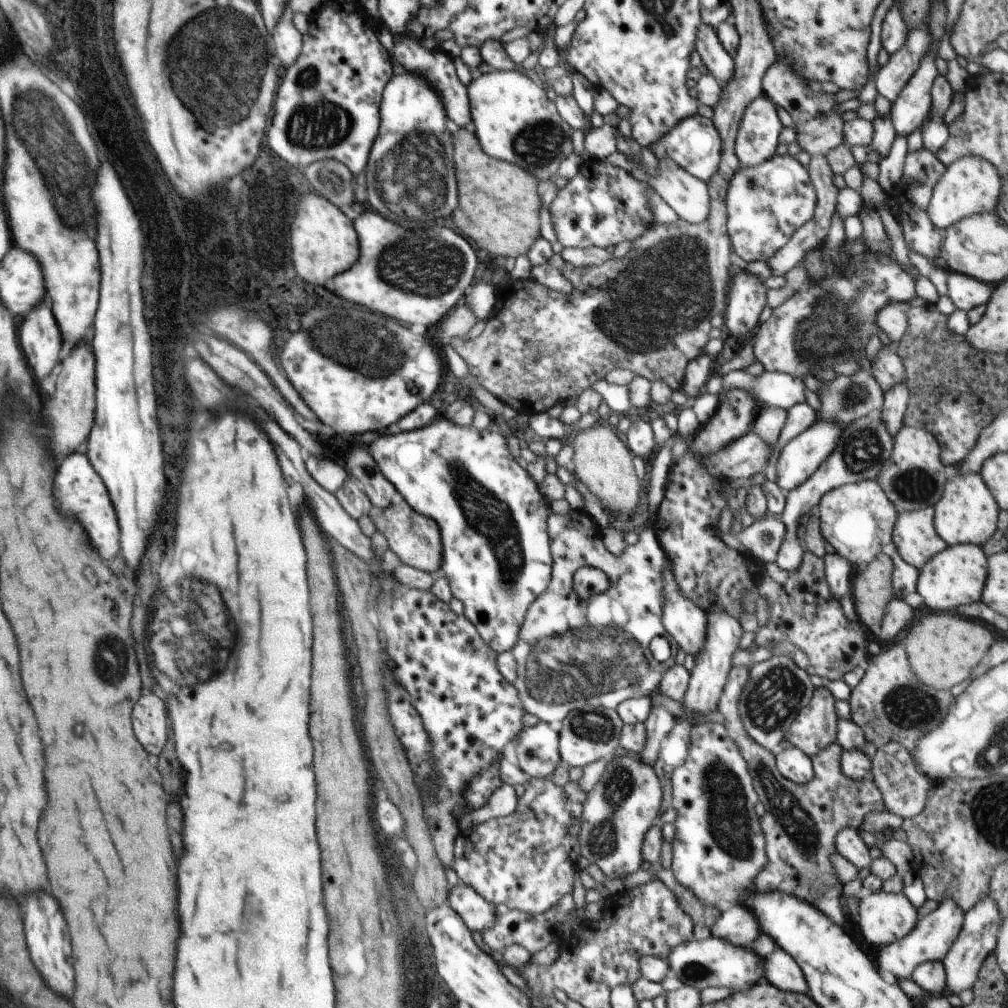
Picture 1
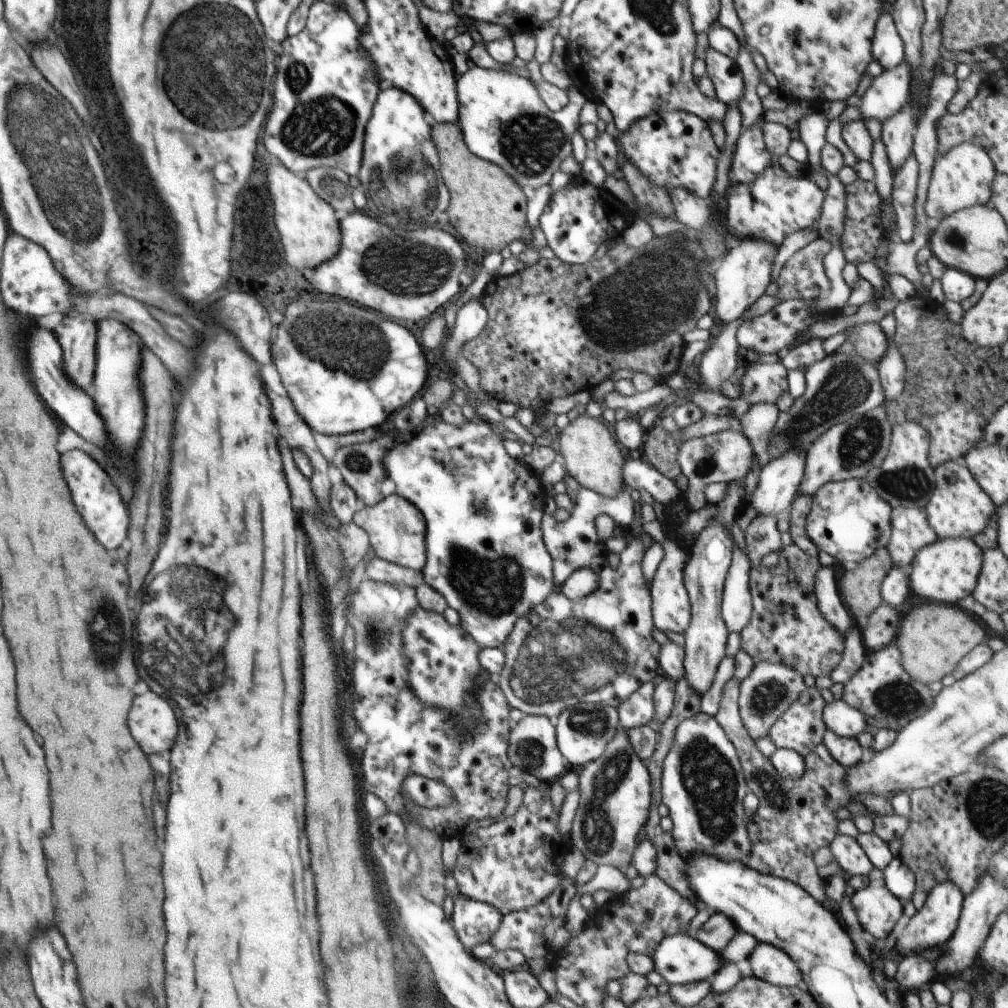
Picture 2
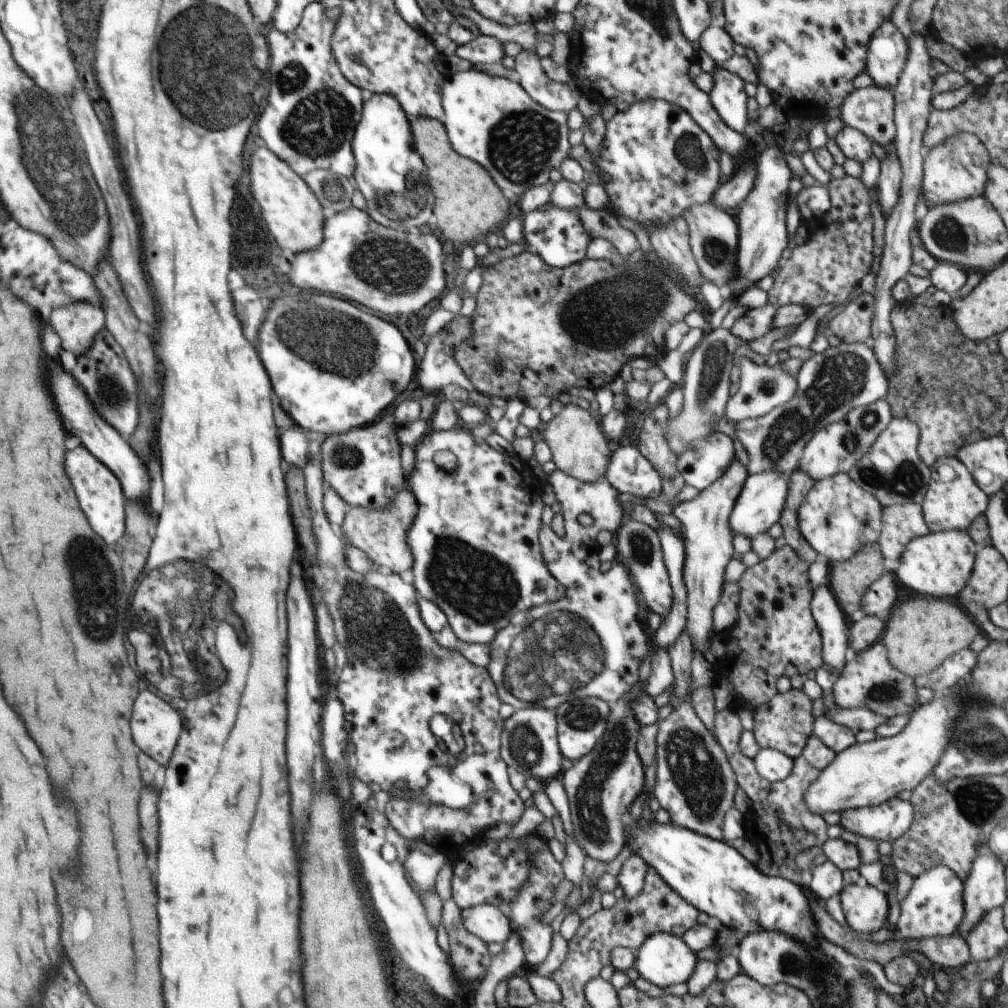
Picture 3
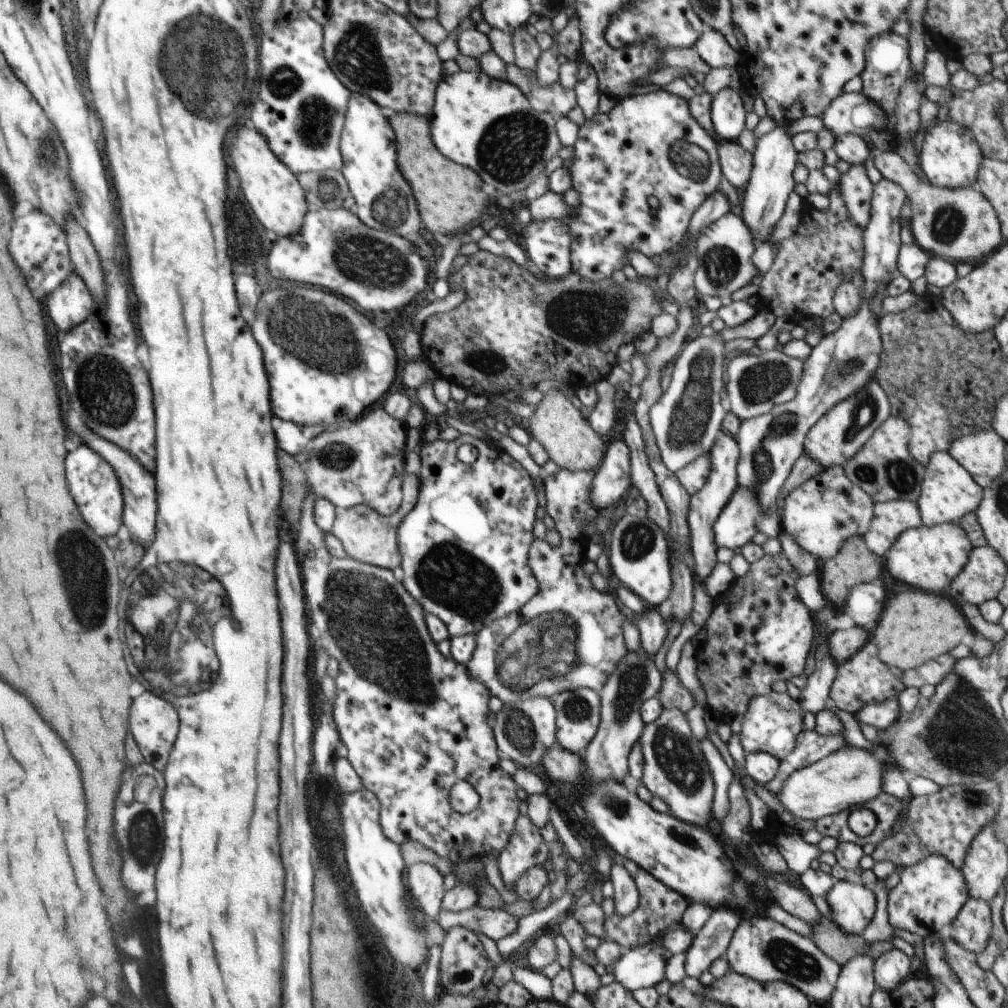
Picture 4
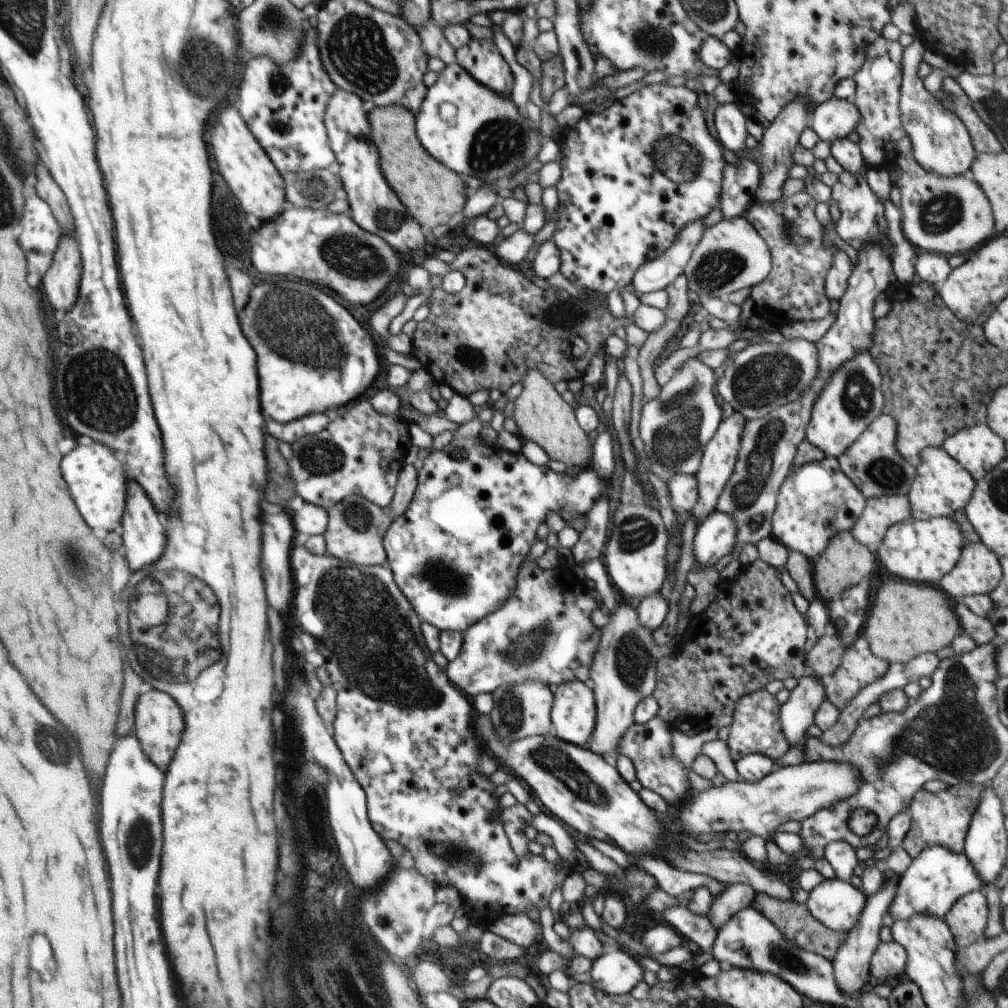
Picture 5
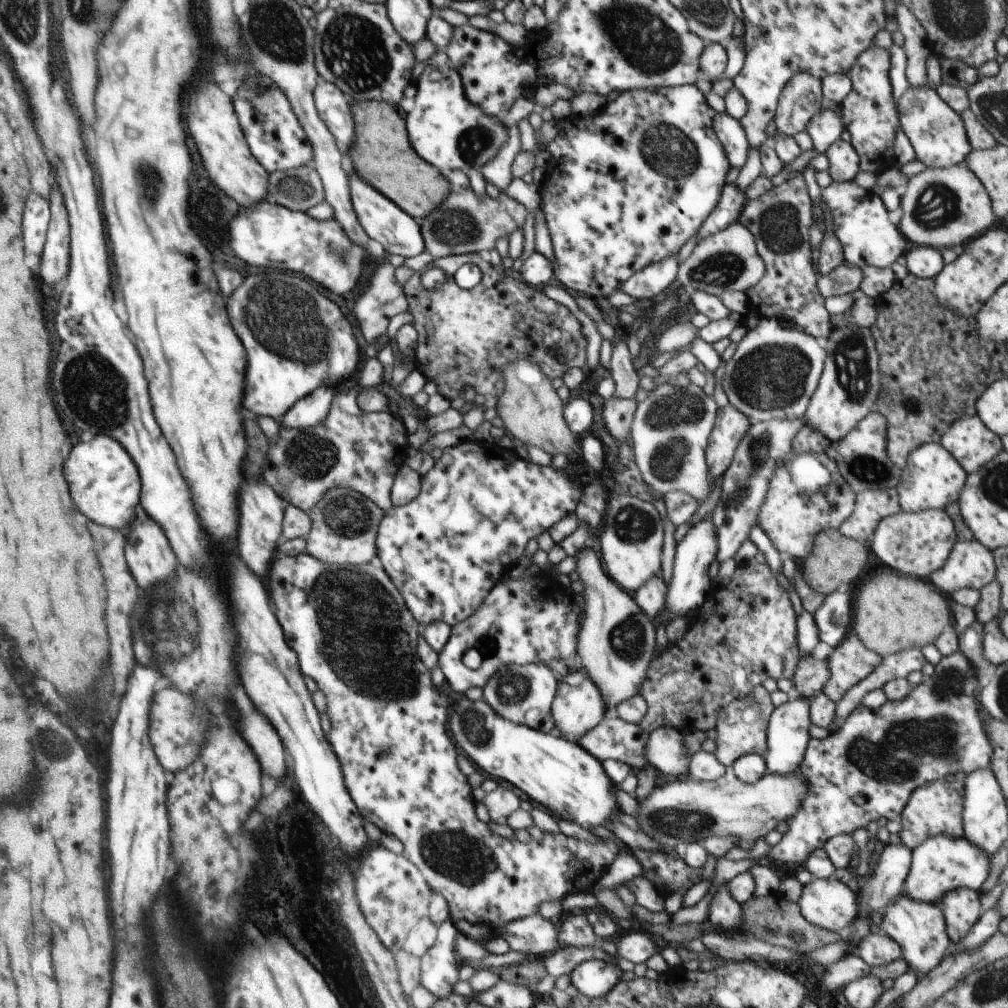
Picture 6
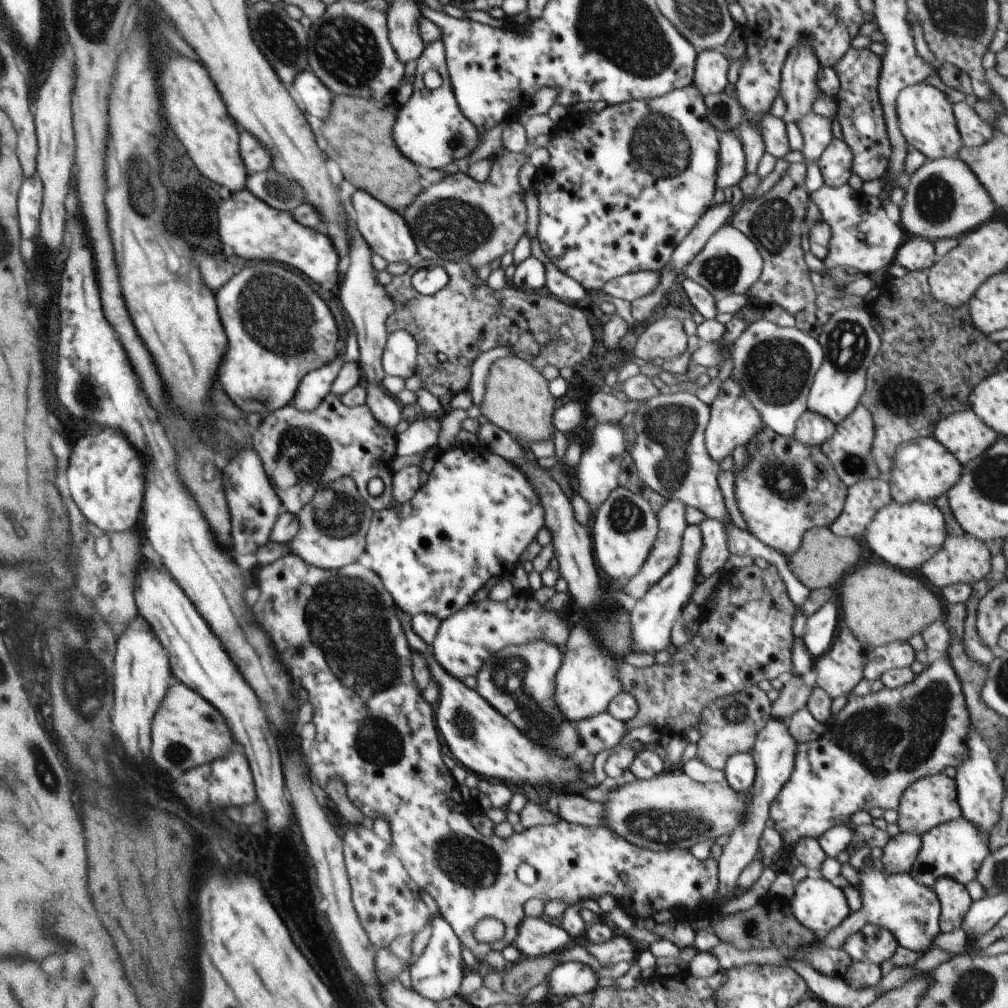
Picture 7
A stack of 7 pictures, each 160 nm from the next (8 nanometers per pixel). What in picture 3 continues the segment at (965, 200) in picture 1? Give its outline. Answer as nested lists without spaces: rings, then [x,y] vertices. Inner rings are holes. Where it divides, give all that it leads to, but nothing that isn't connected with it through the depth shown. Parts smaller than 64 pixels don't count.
[[[968,132],[952,135],[952,138],[947,138],[943,143],[925,150],[922,189],[925,204],[930,208],[983,196],[990,164],[992,160],[988,158],[988,151],[983,142],[980,142],[976,135]]]

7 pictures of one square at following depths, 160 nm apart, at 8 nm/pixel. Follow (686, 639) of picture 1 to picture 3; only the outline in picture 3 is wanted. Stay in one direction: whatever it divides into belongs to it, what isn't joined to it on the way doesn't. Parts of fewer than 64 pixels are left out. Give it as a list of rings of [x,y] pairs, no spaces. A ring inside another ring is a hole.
[[[635,521],[623,524],[616,532],[618,538],[618,560],[622,561],[634,578],[636,589],[639,588],[644,596],[646,605],[651,612],[661,617],[670,612],[673,603],[673,590],[670,584],[668,569],[664,564],[663,550],[660,537],[650,526]]]

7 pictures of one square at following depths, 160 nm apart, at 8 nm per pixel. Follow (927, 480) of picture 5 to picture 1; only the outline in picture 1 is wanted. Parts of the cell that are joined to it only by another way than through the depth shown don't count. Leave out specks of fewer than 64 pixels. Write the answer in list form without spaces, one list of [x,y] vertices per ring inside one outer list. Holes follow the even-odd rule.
[[[949,470],[941,500],[934,506],[933,523],[938,536],[951,546],[973,544],[983,547],[996,532],[1000,508],[980,473],[956,475]]]

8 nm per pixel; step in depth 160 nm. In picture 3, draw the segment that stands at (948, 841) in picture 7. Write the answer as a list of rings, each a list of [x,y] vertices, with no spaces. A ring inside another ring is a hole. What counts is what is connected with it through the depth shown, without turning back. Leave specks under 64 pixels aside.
[[[936,865],[913,880],[910,892],[902,902],[896,928],[902,939],[947,937],[957,933],[964,913],[963,882],[947,866]]]

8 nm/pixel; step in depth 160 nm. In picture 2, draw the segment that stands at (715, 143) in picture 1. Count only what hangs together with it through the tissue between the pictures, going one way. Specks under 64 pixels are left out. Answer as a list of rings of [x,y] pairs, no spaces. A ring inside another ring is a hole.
[[[656,111],[636,121],[627,131],[616,138],[619,140],[628,162],[636,165],[639,173],[666,192],[684,187],[696,196],[708,200],[717,177],[717,162],[720,149],[716,147],[707,121],[686,111]]]

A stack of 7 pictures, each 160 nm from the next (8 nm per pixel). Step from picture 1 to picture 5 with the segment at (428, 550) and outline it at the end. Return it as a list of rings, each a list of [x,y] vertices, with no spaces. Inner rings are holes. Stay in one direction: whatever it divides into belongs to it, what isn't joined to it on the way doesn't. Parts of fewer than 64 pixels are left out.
[[[405,463],[401,470],[400,480],[397,481],[394,498],[387,509],[360,495],[347,496],[338,504],[327,509],[329,523],[323,534],[326,539],[327,554],[358,566],[384,564],[387,561],[387,554],[383,545],[384,535],[394,519],[404,514],[409,508],[418,484],[417,476],[418,473],[416,473],[414,465]]]

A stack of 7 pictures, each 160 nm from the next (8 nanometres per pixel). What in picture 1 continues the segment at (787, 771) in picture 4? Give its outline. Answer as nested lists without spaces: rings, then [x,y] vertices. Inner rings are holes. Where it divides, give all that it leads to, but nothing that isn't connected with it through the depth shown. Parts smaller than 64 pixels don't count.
[[[735,666],[729,672],[722,696],[720,697],[717,709],[724,715],[726,730],[732,740],[739,746],[740,752],[747,762],[748,772],[753,780],[753,787],[758,793],[759,800],[765,806],[766,812],[759,818],[760,826],[763,829],[765,838],[765,850],[770,862],[763,867],[754,879],[756,892],[764,893],[768,890],[778,890],[803,901],[814,905],[820,912],[823,912],[833,923],[843,928],[846,915],[842,913],[841,897],[844,897],[848,888],[845,886],[830,863],[830,854],[837,852],[835,836],[846,827],[858,830],[868,813],[883,811],[884,801],[880,789],[875,785],[872,774],[866,775],[862,780],[855,781],[848,778],[841,769],[841,754],[843,748],[836,742],[822,749],[818,754],[811,756],[813,762],[813,777],[810,782],[796,784],[790,782],[780,774],[777,769],[775,753],[760,746],[744,728],[738,710],[738,701],[744,686],[749,679],[747,666]]]

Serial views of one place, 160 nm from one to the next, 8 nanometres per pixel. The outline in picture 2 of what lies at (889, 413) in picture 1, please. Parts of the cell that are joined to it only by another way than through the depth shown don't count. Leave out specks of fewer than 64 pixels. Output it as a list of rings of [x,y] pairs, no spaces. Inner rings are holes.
[[[892,338],[889,340],[888,350],[879,360],[877,369],[879,370],[880,382],[885,398],[885,405],[898,400],[904,390],[906,381],[906,367],[903,356],[900,354]]]

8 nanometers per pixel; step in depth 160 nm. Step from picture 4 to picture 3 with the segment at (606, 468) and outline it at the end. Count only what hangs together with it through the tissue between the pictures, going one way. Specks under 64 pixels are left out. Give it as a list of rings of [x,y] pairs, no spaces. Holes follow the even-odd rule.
[[[635,446],[614,449],[604,478],[618,492],[638,497],[660,499],[663,493],[660,475]]]

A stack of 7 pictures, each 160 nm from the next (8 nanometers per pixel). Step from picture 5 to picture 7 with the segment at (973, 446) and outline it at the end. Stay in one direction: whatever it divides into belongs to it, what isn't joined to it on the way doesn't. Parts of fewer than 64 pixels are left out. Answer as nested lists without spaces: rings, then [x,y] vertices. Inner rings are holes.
[[[971,409],[942,418],[936,424],[933,436],[962,466],[983,454],[998,438],[998,434]]]

